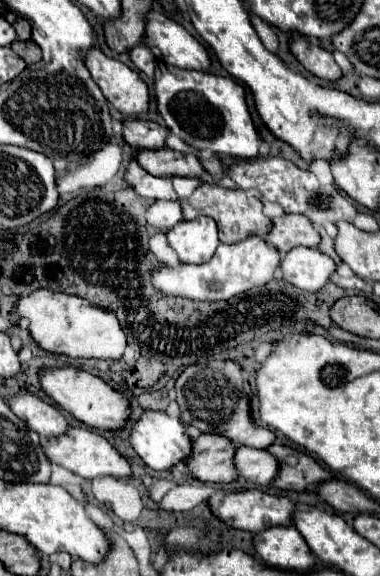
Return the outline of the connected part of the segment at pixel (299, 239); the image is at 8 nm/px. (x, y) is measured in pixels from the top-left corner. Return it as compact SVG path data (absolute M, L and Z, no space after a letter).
M286 214L274 218L274 228L266 236L266 242L274 244L282 254L290 252L294 246L318 248L320 234L312 226L312 222L302 214Z

